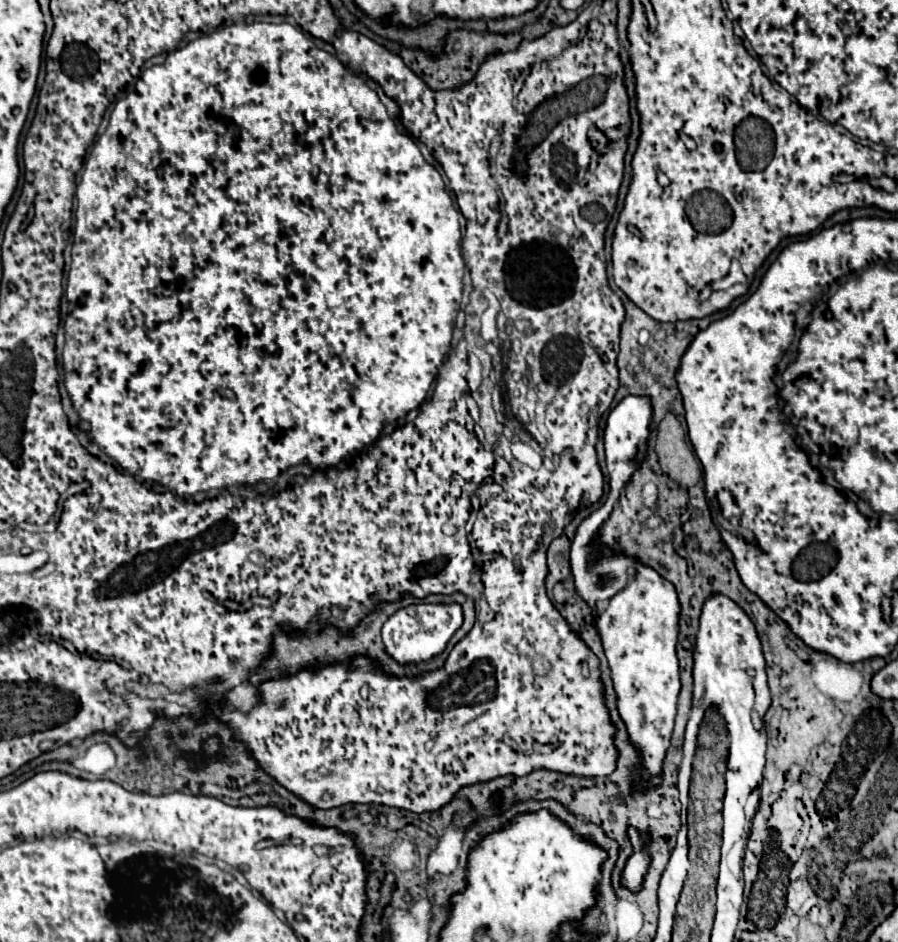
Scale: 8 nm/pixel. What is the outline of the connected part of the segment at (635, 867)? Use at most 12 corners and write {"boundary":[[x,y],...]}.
{"boundary":[[629,828],[635,854],[627,860],[623,886],[637,892],[649,866],[645,842]]}

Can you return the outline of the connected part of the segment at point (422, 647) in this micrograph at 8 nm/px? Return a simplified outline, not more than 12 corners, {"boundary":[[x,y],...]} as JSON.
{"boundary":[[413,604],[383,626],[385,650],[421,662],[461,626],[459,604]]}

